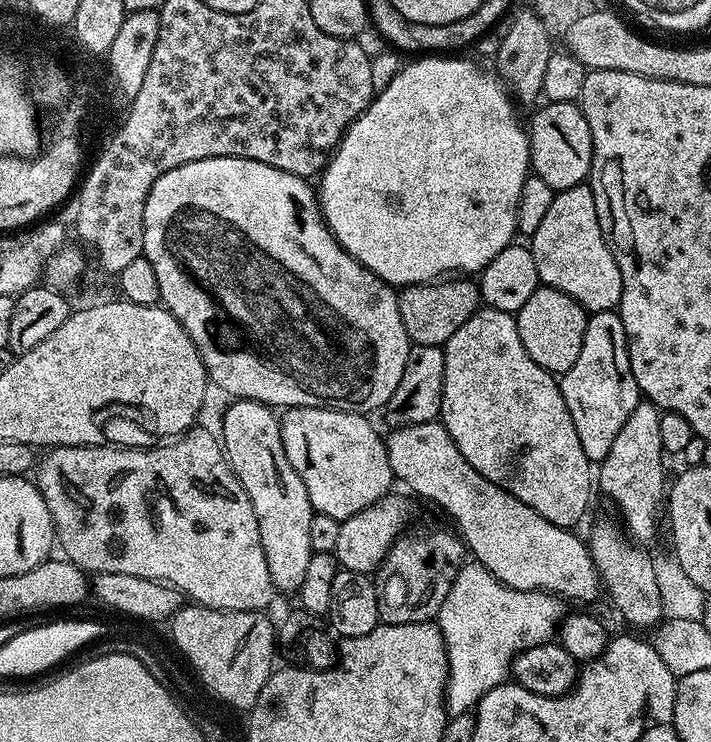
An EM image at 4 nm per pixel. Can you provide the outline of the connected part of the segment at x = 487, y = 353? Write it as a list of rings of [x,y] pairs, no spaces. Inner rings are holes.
[[[481,306],[477,308],[474,315],[466,318],[466,322],[462,322],[462,326],[458,326],[458,330],[454,330],[452,337],[442,347],[446,358],[446,370],[444,371],[442,406],[438,420],[444,425],[450,438],[454,438],[454,446],[458,446],[458,450],[462,450],[462,458],[466,458],[466,462],[470,462],[470,466],[474,466],[474,470],[478,470],[478,474],[482,474],[482,478],[486,478],[490,482],[494,482],[494,486],[514,494],[514,498],[518,498],[518,502],[526,502],[526,506],[530,506],[538,514],[542,514],[542,518],[554,522],[554,526],[569,530],[575,529],[577,527],[575,524],[583,518],[584,511],[587,510],[588,503],[592,500],[592,492],[594,496],[594,464],[593,461],[586,458],[586,450],[582,450],[582,441],[578,438],[578,430],[574,430],[574,418],[570,418],[570,410],[566,410],[566,402],[560,393],[557,377],[551,372],[542,370],[542,366],[538,366],[538,362],[534,362],[534,358],[530,358],[530,354],[526,354],[526,346],[522,346],[522,338],[518,338],[515,315]]]

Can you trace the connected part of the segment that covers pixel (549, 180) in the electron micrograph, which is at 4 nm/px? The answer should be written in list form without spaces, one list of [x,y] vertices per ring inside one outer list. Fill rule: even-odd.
[[[548,102],[545,108],[537,107],[532,116],[532,125],[527,125],[528,145],[530,146],[530,168],[535,176],[542,178],[546,186],[550,186],[555,193],[570,190],[570,186],[578,186],[589,179],[592,170],[592,139],[590,126],[582,114],[579,103],[576,102]]]

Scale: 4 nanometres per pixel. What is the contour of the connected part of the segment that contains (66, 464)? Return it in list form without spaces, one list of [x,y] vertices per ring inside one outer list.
[[[201,426],[193,427],[184,433],[183,436],[173,439],[171,442],[164,442],[161,448],[104,448],[105,446],[89,446],[86,448],[53,448],[43,453],[38,467],[34,472],[34,483],[39,488],[42,498],[46,498],[46,506],[50,510],[50,518],[56,527],[56,544],[65,557],[78,568],[83,568],[85,573],[95,574],[97,572],[109,572],[110,574],[130,574],[134,578],[146,578],[147,580],[158,580],[179,590],[189,601],[195,602],[206,608],[221,608],[224,612],[259,612],[267,609],[267,604],[274,597],[272,579],[270,578],[270,566],[266,566],[266,554],[262,550],[262,542],[258,534],[258,518],[254,518],[254,506],[250,506],[250,498],[246,498],[246,490],[242,490],[242,482],[232,473],[232,467],[228,464],[228,459],[224,457],[223,447],[215,431],[207,432]]]

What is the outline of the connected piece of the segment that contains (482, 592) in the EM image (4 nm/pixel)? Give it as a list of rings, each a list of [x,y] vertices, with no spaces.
[[[475,562],[464,563],[450,586],[446,602],[442,602],[438,617],[440,632],[448,648],[448,688],[444,692],[444,703],[448,706],[449,717],[472,712],[487,692],[505,683],[509,679],[512,659],[517,652],[530,646],[549,643],[557,635],[560,622],[566,615],[566,608],[563,606],[565,607],[561,597],[553,596],[551,592],[514,590],[498,582],[498,578],[494,578],[494,574],[490,574],[490,570],[482,565]]]

